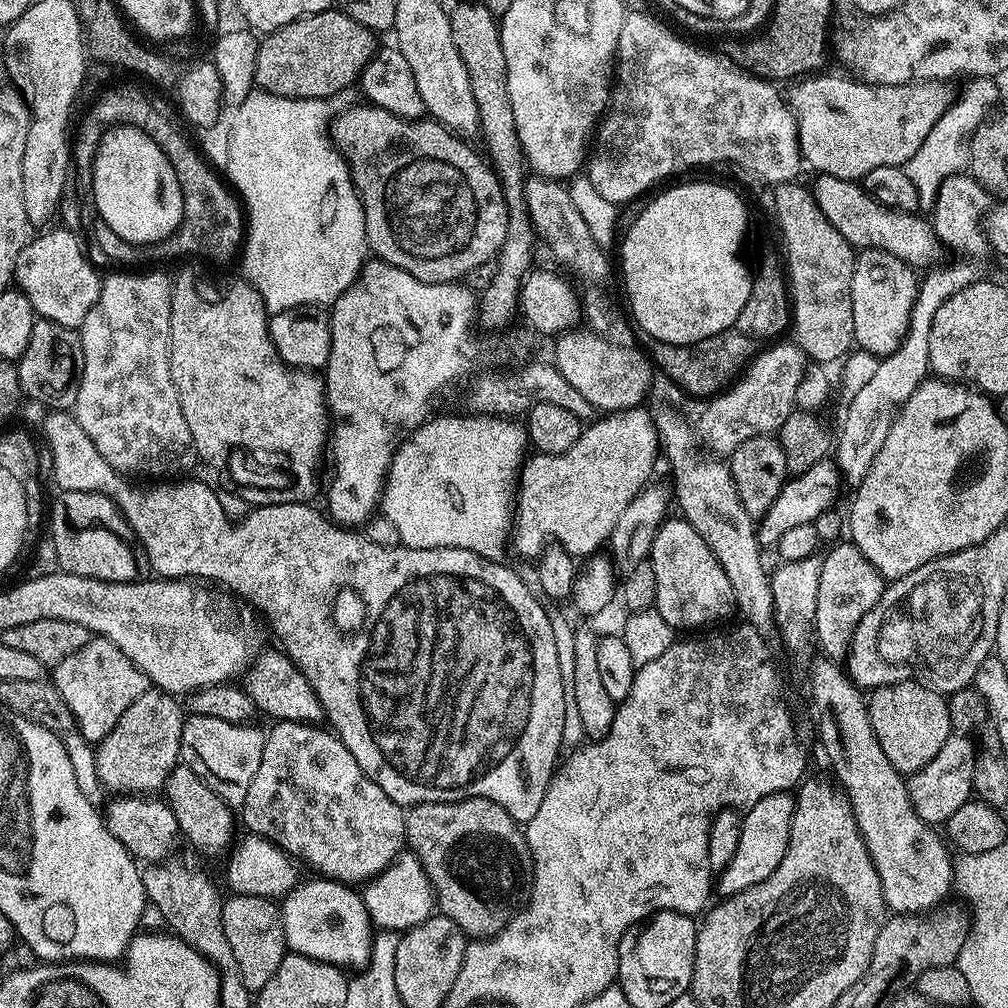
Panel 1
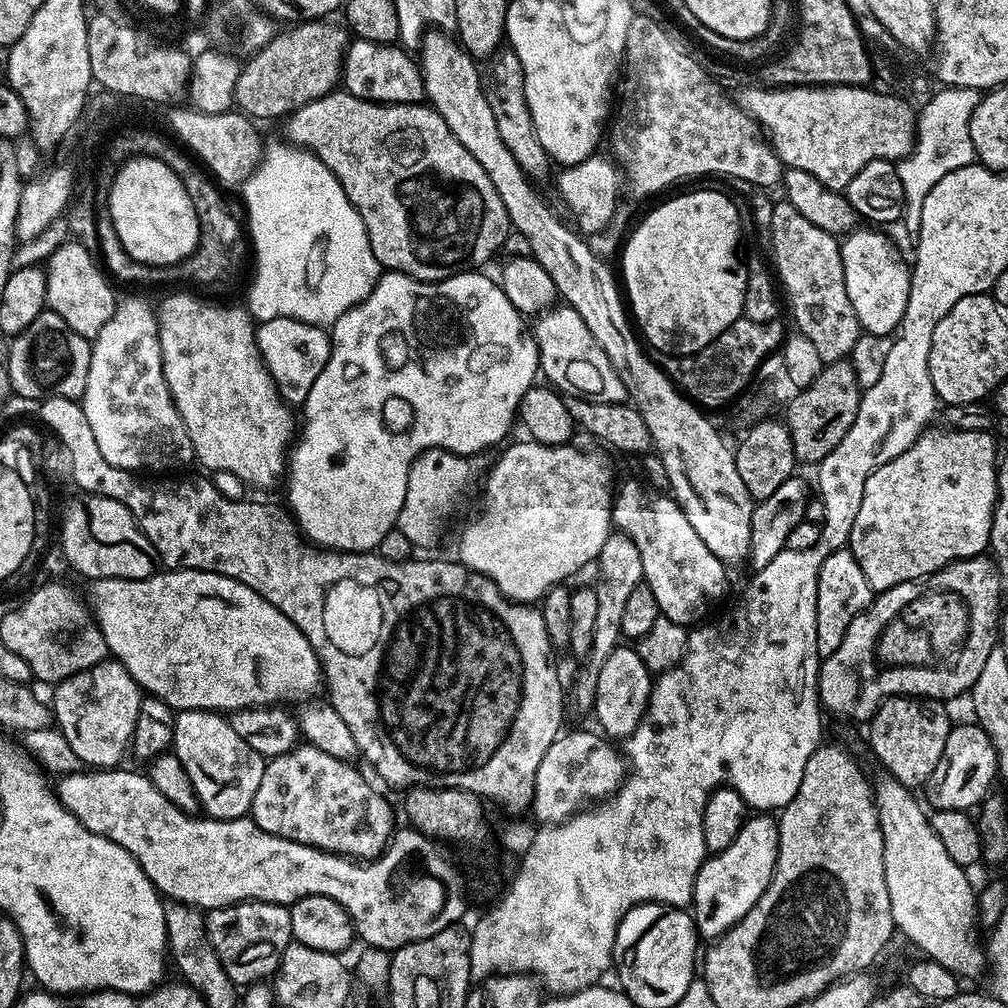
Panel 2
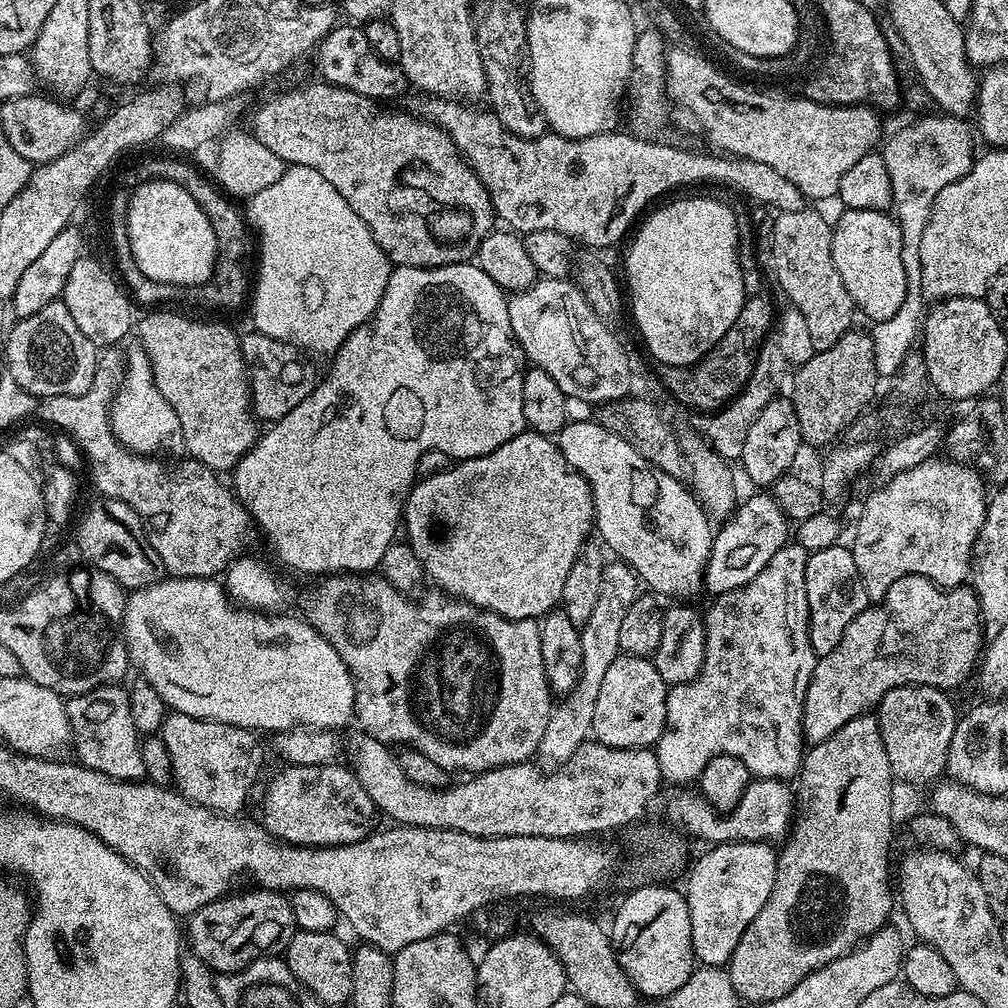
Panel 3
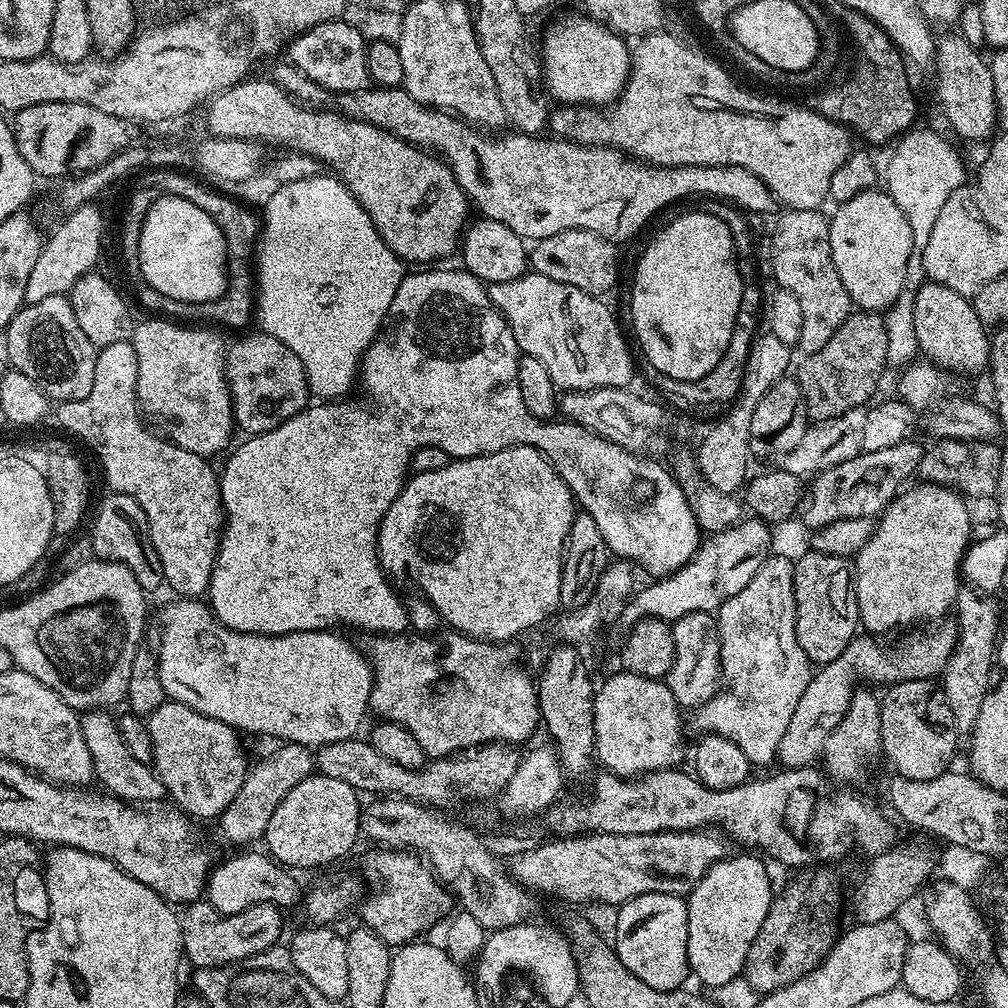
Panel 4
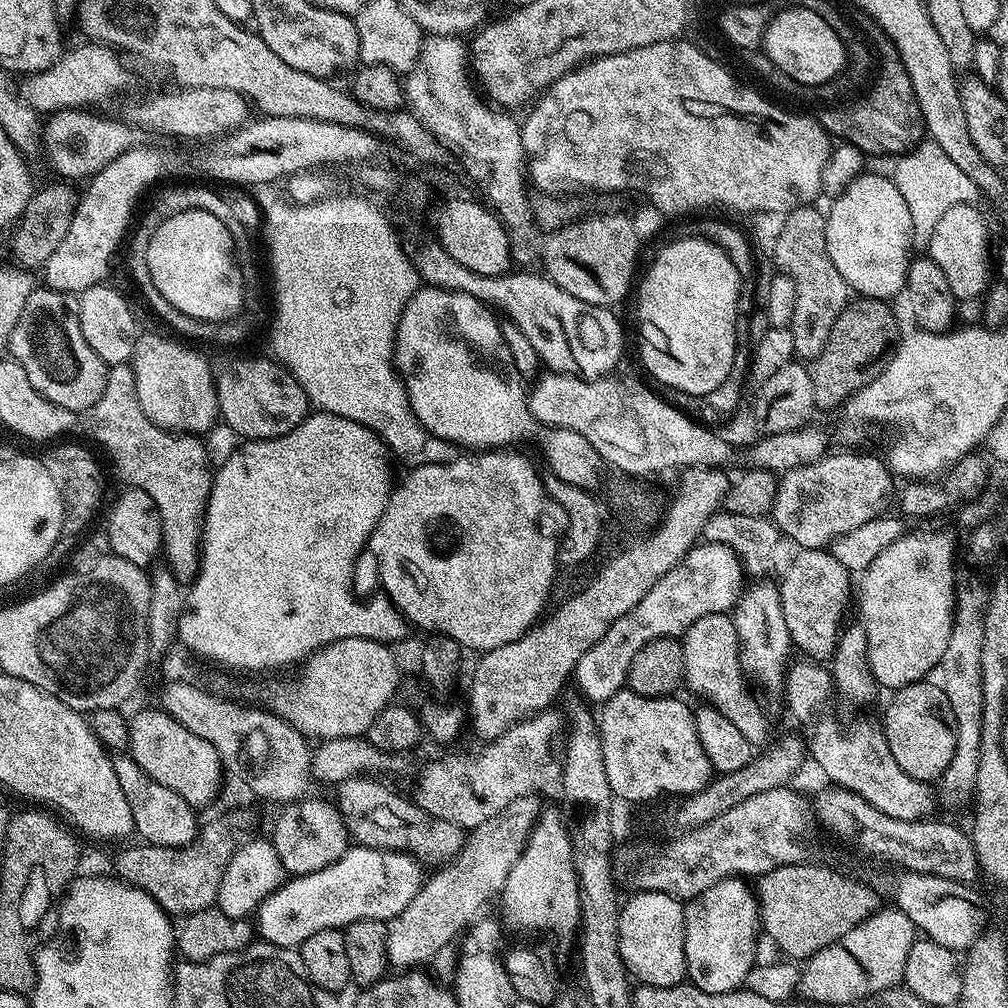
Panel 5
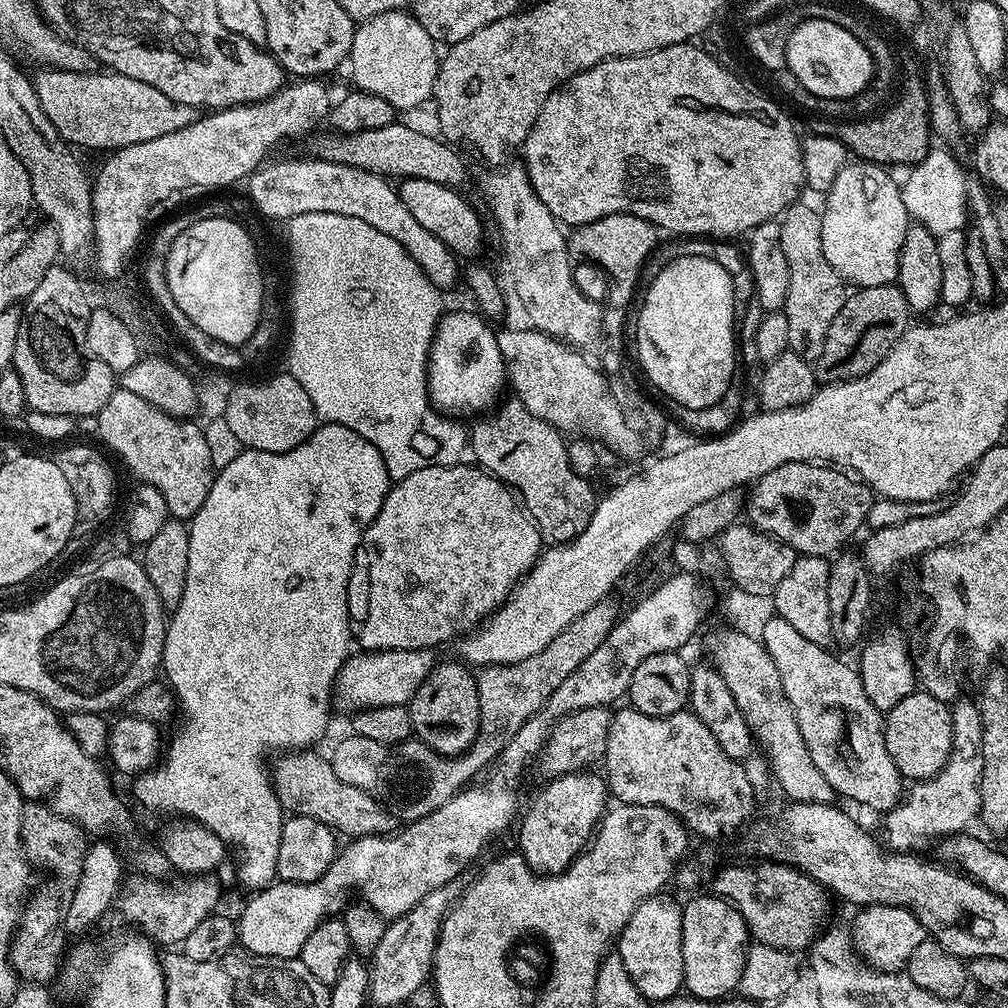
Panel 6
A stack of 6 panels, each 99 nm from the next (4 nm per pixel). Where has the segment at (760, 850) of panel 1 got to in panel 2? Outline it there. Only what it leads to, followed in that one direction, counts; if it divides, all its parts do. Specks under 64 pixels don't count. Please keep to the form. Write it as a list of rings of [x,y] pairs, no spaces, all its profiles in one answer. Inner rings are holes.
[[[752,814],[745,819],[738,838],[734,838],[734,842],[730,842],[730,846],[726,846],[726,850],[709,855],[705,859],[696,875],[696,885],[692,888],[692,903],[690,905],[697,933],[703,939],[705,936],[705,941],[713,941],[722,935],[727,928],[735,926],[750,910],[750,906],[754,906],[754,902],[758,902],[758,898],[762,898],[762,894],[776,869],[779,849],[780,826],[777,817],[772,814]]]

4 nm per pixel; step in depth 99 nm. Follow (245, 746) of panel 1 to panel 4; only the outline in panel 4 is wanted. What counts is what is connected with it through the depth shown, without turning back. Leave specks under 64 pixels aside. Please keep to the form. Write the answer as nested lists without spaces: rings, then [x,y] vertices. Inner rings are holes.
[[[165,699],[162,706],[155,708],[146,717],[146,723],[152,743],[155,775],[164,784],[165,793],[176,799],[175,807],[192,818],[219,817],[226,806],[234,802],[234,794],[242,790],[242,782],[247,778],[250,767],[237,729],[170,699]]]

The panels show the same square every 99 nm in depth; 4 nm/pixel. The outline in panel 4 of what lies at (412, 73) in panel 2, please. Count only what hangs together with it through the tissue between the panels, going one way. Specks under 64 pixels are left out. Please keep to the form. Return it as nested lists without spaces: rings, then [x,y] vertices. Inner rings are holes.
[[[342,20],[322,22],[308,28],[291,41],[293,68],[300,69],[318,86],[327,88],[329,93],[363,92],[369,87],[368,67],[366,66],[366,41],[354,26]]]

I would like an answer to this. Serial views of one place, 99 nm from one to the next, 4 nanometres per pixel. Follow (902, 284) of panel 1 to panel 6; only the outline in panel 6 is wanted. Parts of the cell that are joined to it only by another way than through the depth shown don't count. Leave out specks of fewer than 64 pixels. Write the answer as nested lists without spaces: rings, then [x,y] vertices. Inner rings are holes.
[[[849,162],[834,178],[834,186],[826,194],[828,200],[822,207],[822,251],[826,254],[826,262],[838,270],[838,274],[849,285],[856,288],[870,286],[886,286],[893,283],[898,274],[898,262],[902,242],[906,238],[906,230],[910,217],[906,210],[906,202],[902,202],[901,185],[892,181],[887,167],[867,162]]]

